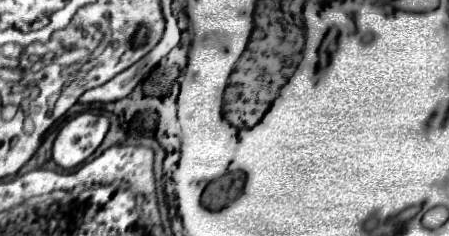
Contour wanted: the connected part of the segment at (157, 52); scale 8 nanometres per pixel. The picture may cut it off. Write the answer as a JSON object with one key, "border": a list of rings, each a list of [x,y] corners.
{"border":[[[162,37],[162,41],[146,57],[136,61],[132,67],[128,67],[126,71],[118,73],[114,79],[110,79],[104,85],[88,89],[80,97],[80,103],[94,103],[94,101],[108,103],[108,101],[118,101],[118,99],[126,97],[126,95],[130,95],[132,89],[160,63],[160,59],[166,57],[168,49],[178,45],[178,41],[180,41],[180,37]]]}

